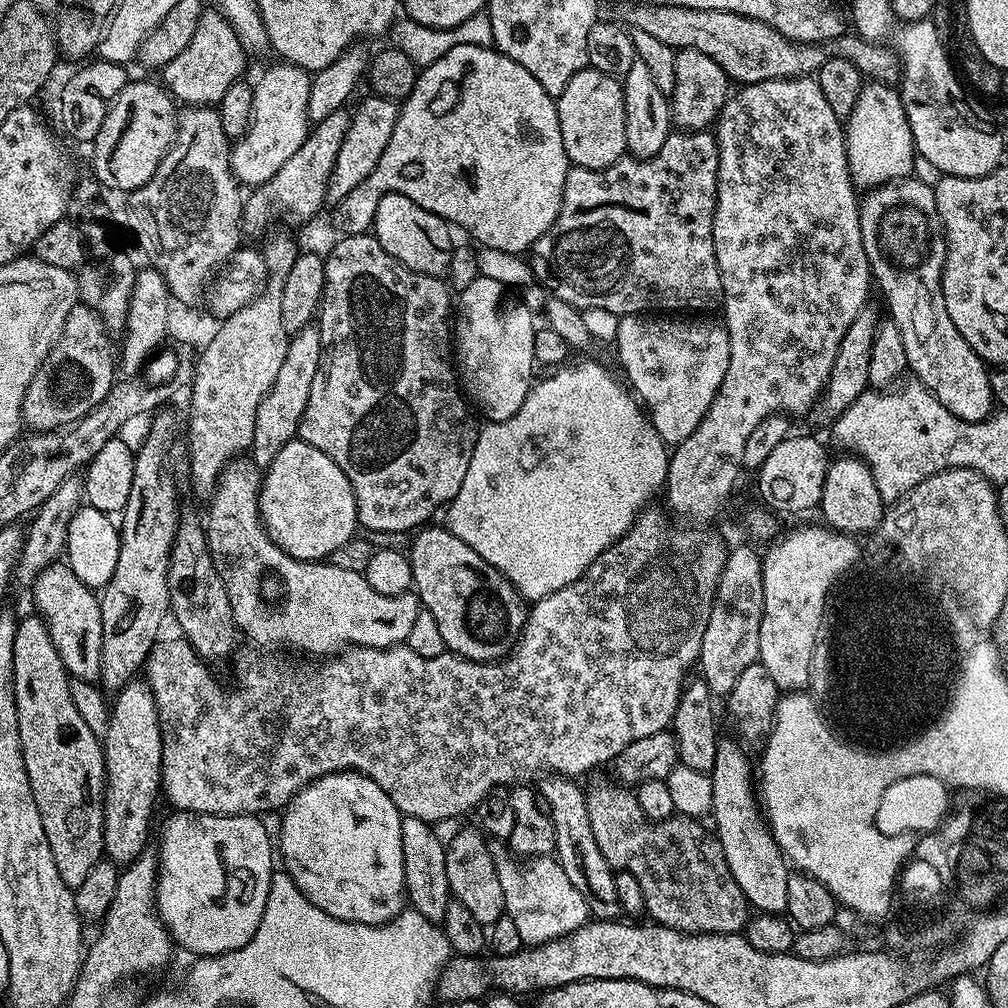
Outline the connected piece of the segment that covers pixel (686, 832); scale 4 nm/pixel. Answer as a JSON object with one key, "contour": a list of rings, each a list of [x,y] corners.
{"contour":[[[619,783],[612,784],[596,784],[591,789],[587,789],[588,809],[590,810],[590,826],[594,829],[594,838],[598,841],[598,850],[602,850],[602,858],[606,858],[606,862],[616,872],[629,872],[634,874],[634,878],[638,878],[638,886],[642,886],[642,894],[644,895],[644,912],[647,913],[655,923],[673,928],[679,932],[713,932],[715,936],[735,936],[743,933],[748,927],[750,919],[750,905],[746,897],[742,894],[742,890],[738,886],[738,882],[734,882],[734,874],[730,874],[730,866],[726,866],[726,854],[722,854],[722,846],[720,841],[716,839],[711,831],[708,832],[703,828],[699,819],[690,816],[681,816],[673,814],[667,820],[649,820],[646,814],[642,814],[642,806],[638,806],[638,798],[635,791],[631,787],[621,786]]]}

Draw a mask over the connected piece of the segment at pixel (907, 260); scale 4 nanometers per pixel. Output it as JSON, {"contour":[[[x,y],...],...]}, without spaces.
{"contour":[[[915,178],[892,180],[889,184],[863,193],[860,200],[860,225],[862,226],[862,246],[866,250],[866,258],[870,262],[870,270],[875,287],[880,287],[882,295],[888,299],[887,315],[898,326],[902,334],[902,346],[906,346],[906,362],[911,375],[950,410],[958,418],[966,422],[978,422],[992,415],[994,401],[988,377],[989,365],[958,334],[954,322],[950,322],[950,314],[946,314],[946,302],[942,294],[942,274],[946,262],[948,243],[944,237],[942,218],[936,205],[936,190],[931,184],[923,184]]]}

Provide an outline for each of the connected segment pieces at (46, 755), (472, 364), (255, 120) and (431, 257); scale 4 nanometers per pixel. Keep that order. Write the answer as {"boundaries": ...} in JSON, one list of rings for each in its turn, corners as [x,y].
{"boundaries":[[[[31,615],[17,623],[14,638],[14,698],[18,710],[18,734],[22,738],[22,758],[26,762],[26,774],[30,774],[30,790],[34,790],[34,802],[38,802],[38,814],[42,814],[42,830],[46,830],[46,842],[50,842],[50,850],[54,853],[54,863],[58,865],[58,874],[62,874],[62,882],[66,882],[68,888],[77,890],[104,856],[104,750],[101,737],[91,732],[90,727],[86,726],[85,719],[78,714],[78,709],[74,706],[74,700],[70,694],[70,677],[50,638],[48,625],[39,615]]],[[[481,275],[458,294],[458,307],[454,312],[458,380],[467,399],[480,407],[485,421],[510,418],[518,414],[518,406],[526,402],[534,383],[532,368],[536,364],[534,342],[538,328],[532,325],[532,316],[533,309],[509,294],[502,282],[494,282],[494,278]]],[[[276,62],[273,68],[268,68],[261,74],[260,81],[255,81],[252,90],[254,106],[248,128],[244,131],[244,135],[239,137],[230,148],[232,174],[241,185],[255,186],[274,178],[274,174],[278,174],[278,170],[282,170],[284,163],[298,151],[298,146],[302,146],[302,142],[310,131],[308,103],[310,102],[311,85],[312,76],[307,70],[283,62]]],[[[387,192],[378,202],[371,231],[382,246],[382,250],[386,250],[386,254],[390,254],[410,270],[427,276],[447,277],[450,254],[454,247],[453,229],[447,220],[438,218],[438,214],[430,214],[430,210],[422,210],[418,202],[410,202],[410,198],[402,194]]]]}

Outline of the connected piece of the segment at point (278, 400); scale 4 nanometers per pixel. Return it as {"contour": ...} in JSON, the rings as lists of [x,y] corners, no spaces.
{"contour":[[[315,323],[308,324],[291,335],[286,346],[286,358],[274,377],[274,386],[266,394],[266,398],[262,398],[262,406],[258,406],[258,414],[254,418],[250,458],[261,470],[266,470],[270,462],[278,458],[278,450],[282,450],[282,446],[297,439],[306,401],[310,399],[310,385],[314,383],[314,374],[318,374],[318,362],[321,358],[322,338]]]}

